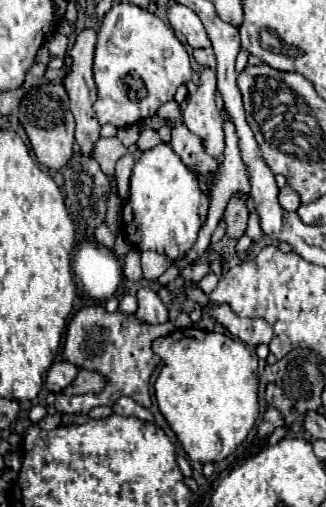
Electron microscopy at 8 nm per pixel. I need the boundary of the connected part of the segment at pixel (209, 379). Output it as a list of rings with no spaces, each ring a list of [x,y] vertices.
[[[195,326],[157,338],[153,350],[165,362],[155,380],[155,398],[167,424],[193,462],[227,458],[249,434],[257,416],[257,364],[243,342]]]

